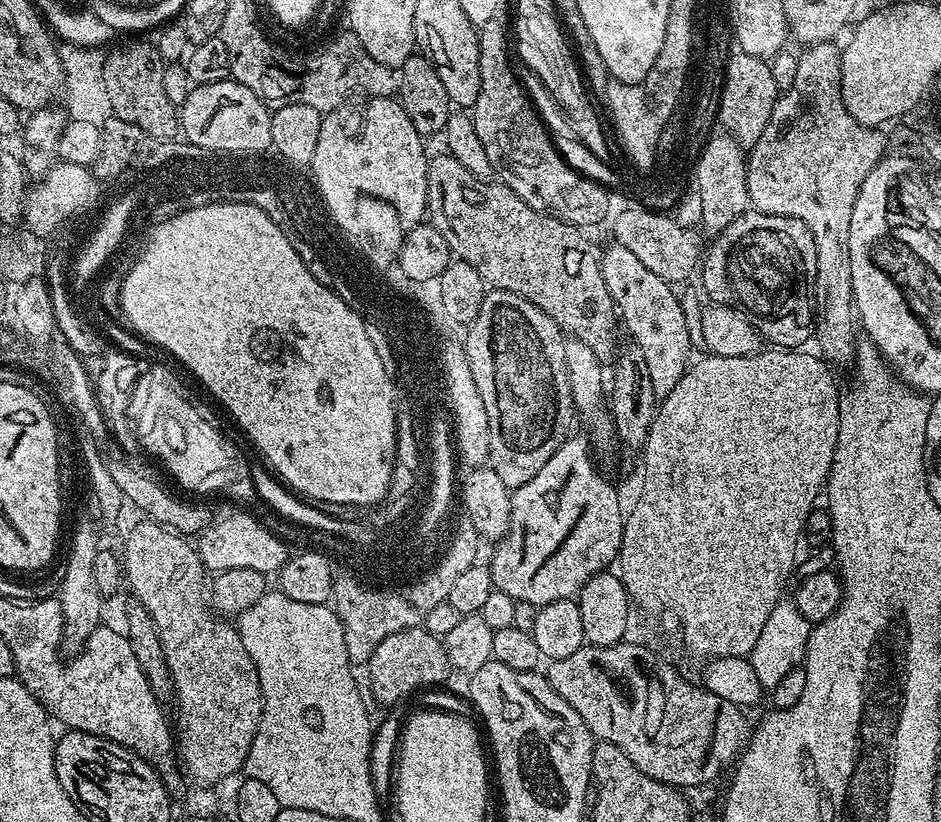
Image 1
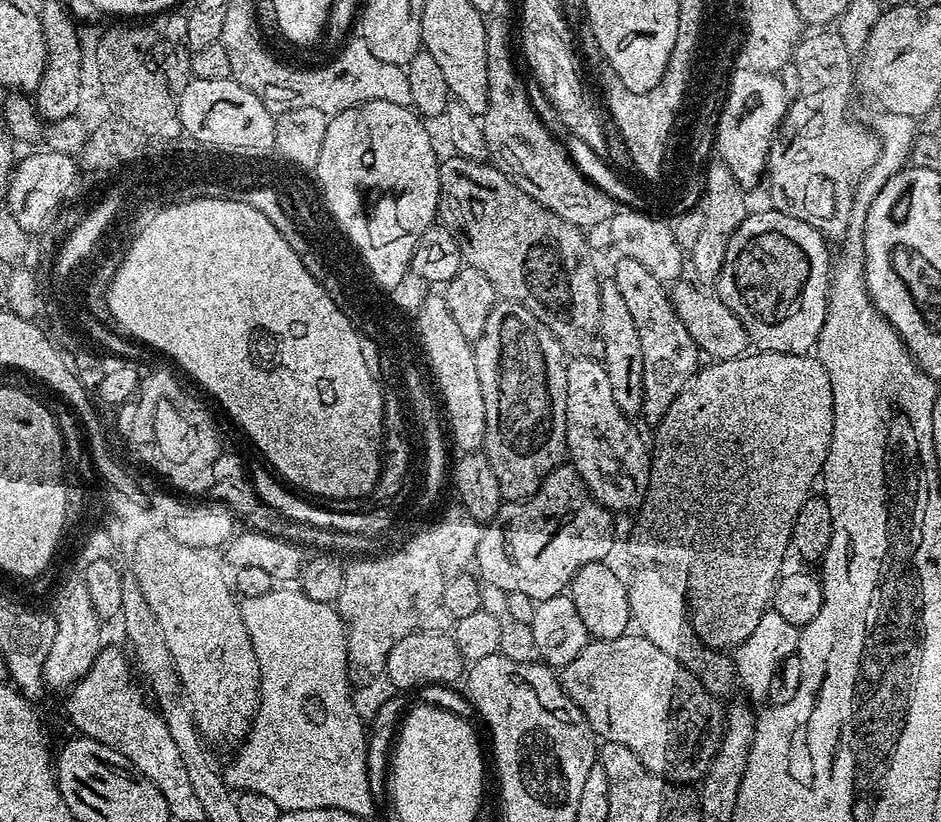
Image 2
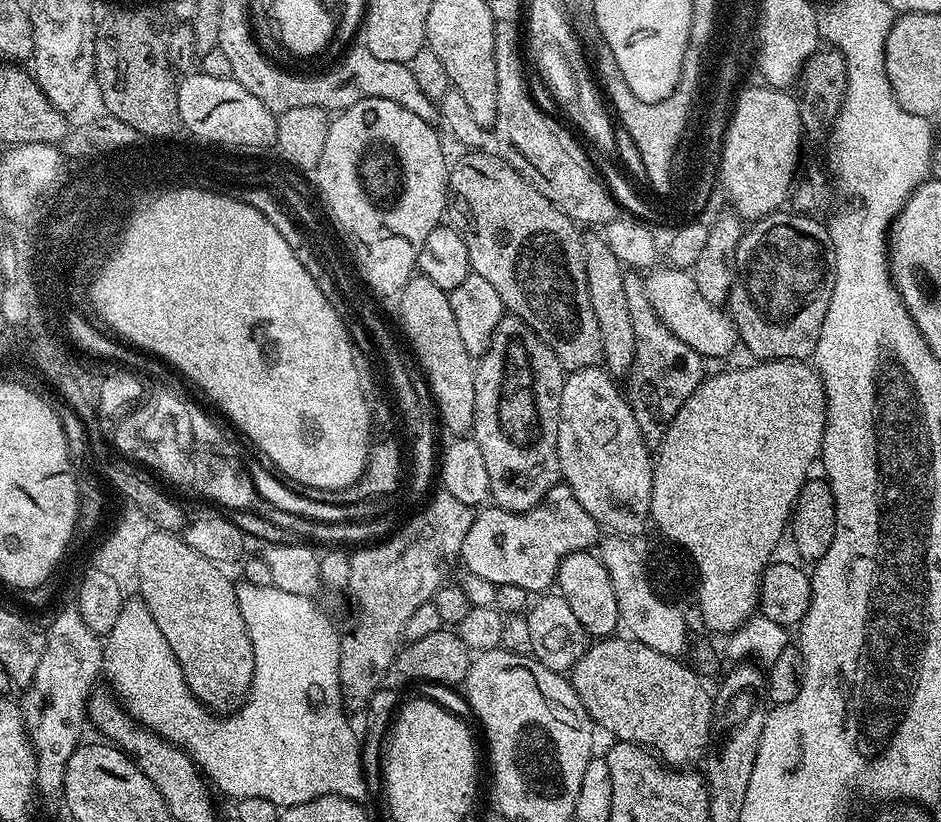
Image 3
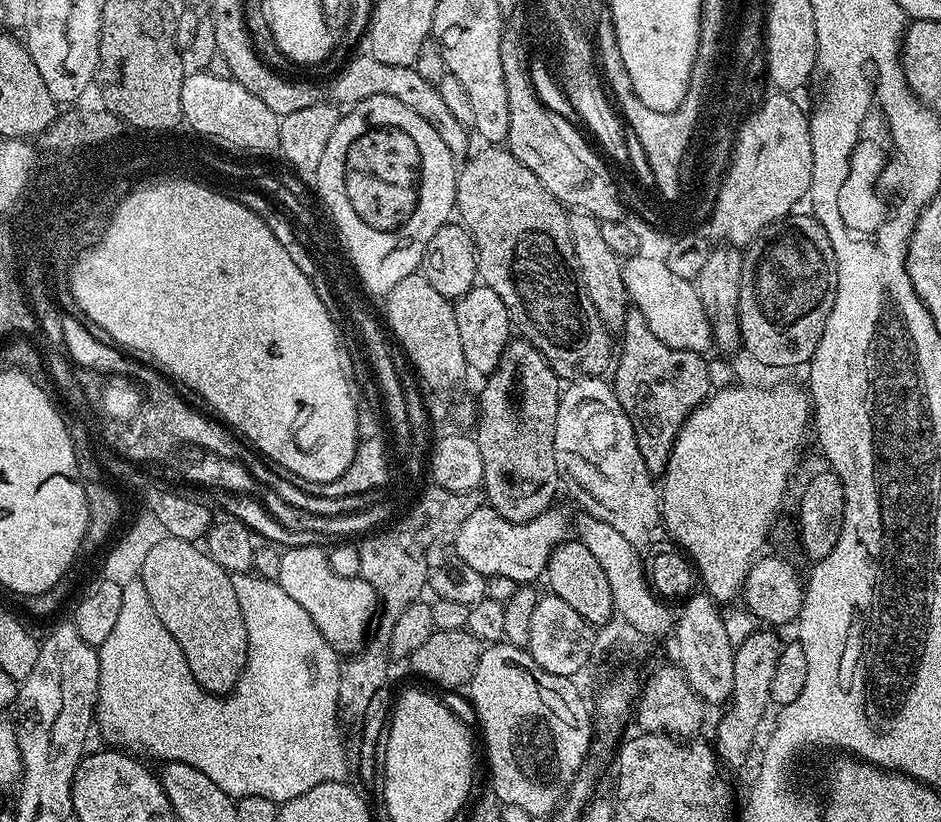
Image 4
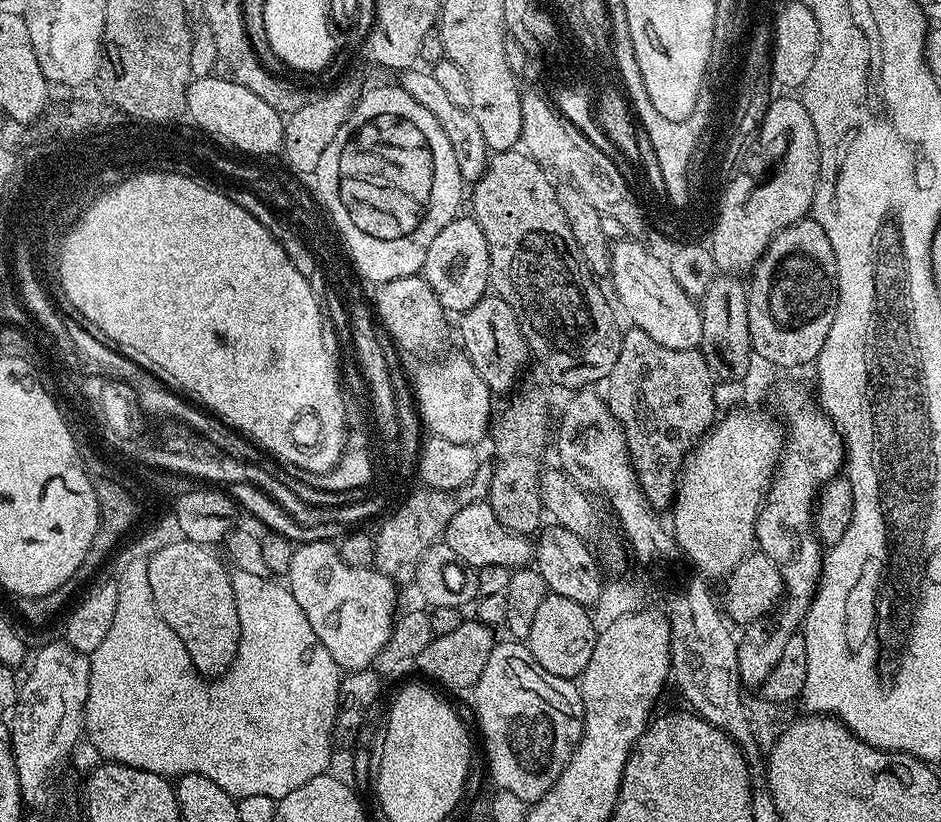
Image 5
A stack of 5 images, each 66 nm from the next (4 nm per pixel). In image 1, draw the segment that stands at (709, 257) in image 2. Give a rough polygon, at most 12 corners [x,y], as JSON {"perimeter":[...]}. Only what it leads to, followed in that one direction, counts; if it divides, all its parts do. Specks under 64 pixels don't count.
{"perimeter":[[712,134],[694,163],[700,224],[749,211],[746,152]]}

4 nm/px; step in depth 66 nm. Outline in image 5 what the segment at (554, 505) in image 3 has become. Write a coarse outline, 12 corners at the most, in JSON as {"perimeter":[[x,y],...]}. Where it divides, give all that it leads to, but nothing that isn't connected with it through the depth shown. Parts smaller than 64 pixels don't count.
{"perimeter":[[487,502],[462,505],[443,543],[472,570],[525,567],[534,544]]}

